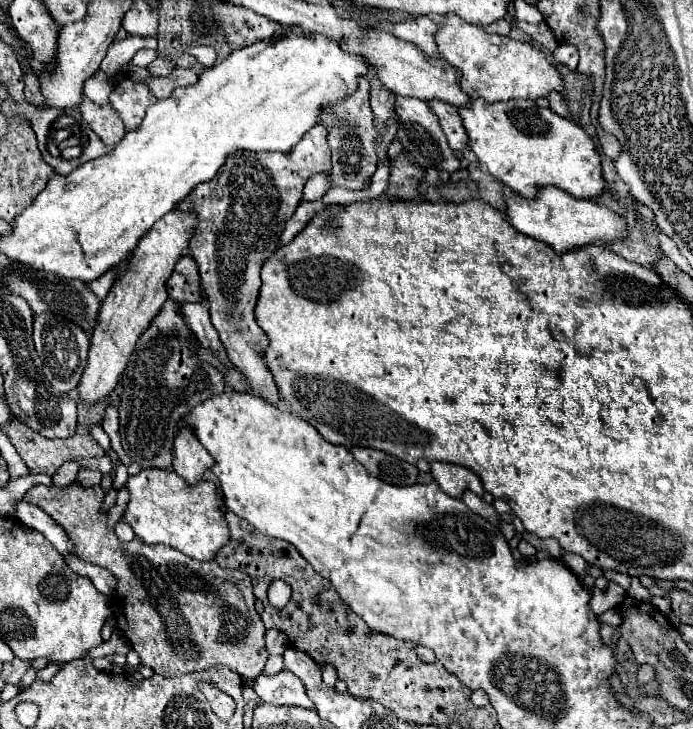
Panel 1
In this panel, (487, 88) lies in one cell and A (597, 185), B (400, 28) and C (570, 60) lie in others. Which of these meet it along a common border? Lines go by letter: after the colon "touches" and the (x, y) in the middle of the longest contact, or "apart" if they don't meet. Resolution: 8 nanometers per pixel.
A: touches (502, 100)
B: touches (434, 39)
C: touches (552, 61)

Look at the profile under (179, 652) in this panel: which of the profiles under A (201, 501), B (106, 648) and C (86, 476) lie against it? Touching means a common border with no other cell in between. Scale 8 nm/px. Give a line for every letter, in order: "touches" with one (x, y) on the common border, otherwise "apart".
A: touches (173, 548)
B: touches (125, 638)
C: touches (85, 486)

